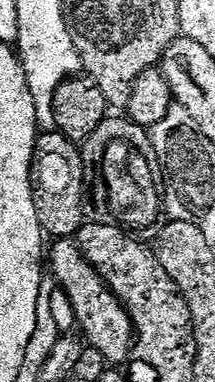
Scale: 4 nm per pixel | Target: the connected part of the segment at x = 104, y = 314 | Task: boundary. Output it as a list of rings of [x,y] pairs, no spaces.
[[[58,238],[51,244],[54,245],[51,248],[49,245],[48,248],[48,272],[49,275],[50,272],[54,275],[57,287],[66,295],[68,302],[72,302],[77,331],[82,331],[81,339],[89,347],[98,350],[107,365],[125,365],[131,359],[134,338],[134,326],[130,323],[130,315],[100,278],[97,270],[86,261],[86,256],[73,239]]]

